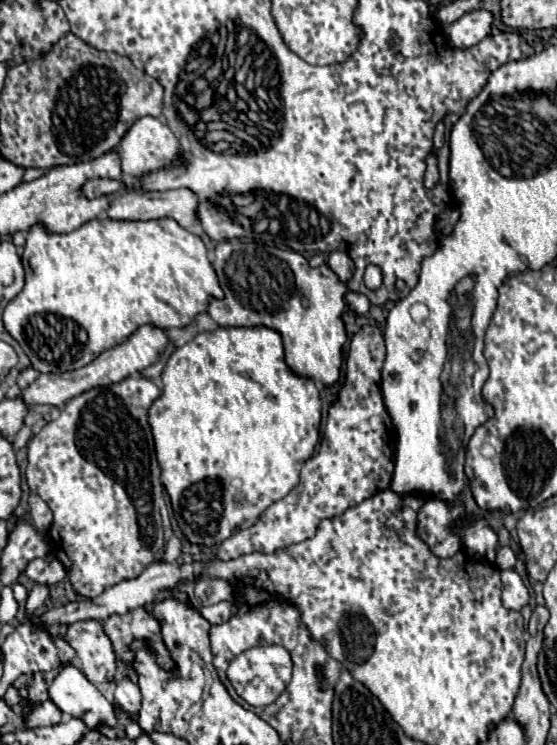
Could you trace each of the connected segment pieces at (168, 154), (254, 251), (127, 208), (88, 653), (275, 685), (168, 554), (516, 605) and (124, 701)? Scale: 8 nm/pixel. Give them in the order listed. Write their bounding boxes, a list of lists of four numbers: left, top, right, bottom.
[[116,115,180,177],[208,239,348,387],[108,189,196,227],[66,621,116,687],[228,645,292,705],[162,537,180,563],[502,569,528,611],[114,677,140,715]]

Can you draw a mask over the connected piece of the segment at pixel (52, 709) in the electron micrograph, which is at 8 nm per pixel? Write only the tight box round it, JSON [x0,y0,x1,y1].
[20,689,62,729]

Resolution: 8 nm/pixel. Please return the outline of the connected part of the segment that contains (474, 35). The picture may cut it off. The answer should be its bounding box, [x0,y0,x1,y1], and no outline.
[448,9,492,49]

